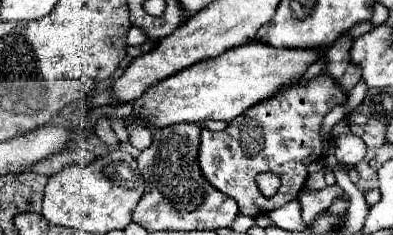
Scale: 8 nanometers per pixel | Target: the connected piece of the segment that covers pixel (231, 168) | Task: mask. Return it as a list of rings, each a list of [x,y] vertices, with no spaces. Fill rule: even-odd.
[[[324,74],[316,76],[314,80],[310,80],[308,84],[294,84],[286,90],[282,90],[280,94],[276,94],[274,98],[268,98],[256,106],[252,106],[250,110],[246,110],[244,114],[240,114],[240,118],[234,118],[232,122],[228,122],[228,126],[222,132],[210,132],[210,130],[202,130],[200,132],[200,152],[198,152],[198,166],[202,170],[202,176],[222,194],[228,194],[230,198],[234,198],[238,202],[238,210],[244,216],[258,216],[264,212],[270,212],[274,208],[284,206],[290,200],[296,200],[298,192],[302,190],[302,186],[306,184],[308,178],[308,164],[316,162],[322,158],[322,142],[320,142],[320,124],[322,118],[338,104],[346,102],[346,94],[340,94],[340,90],[336,90],[336,86],[332,86],[332,82],[328,82],[328,78],[324,78]],[[260,172],[274,172],[280,176],[282,186],[278,190],[278,194],[274,198],[264,198],[256,186],[256,176]]]

